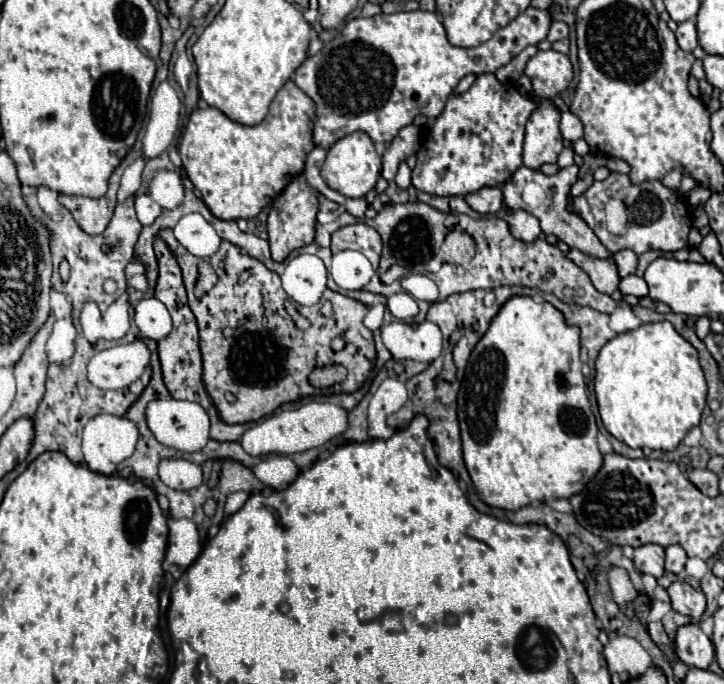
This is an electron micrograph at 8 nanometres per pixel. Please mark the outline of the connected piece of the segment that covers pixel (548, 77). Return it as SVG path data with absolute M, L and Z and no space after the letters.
M538 50L538 54L528 60L524 74L532 80L534 94L538 98L554 98L568 88L574 70L566 54L556 50Z

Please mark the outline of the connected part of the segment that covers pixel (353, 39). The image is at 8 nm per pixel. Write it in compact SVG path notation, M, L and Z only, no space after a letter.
M526 8L508 26L500 28L492 36L492 40L476 48L458 48L448 42L444 24L436 12L416 10L350 20L344 26L344 32L338 34L332 42L326 42L316 56L308 56L294 76L294 82L316 102L318 122L314 126L314 142L328 150L336 140L358 130L366 132L372 142L392 142L392 138L404 126L412 124L418 114L436 118L444 110L444 104L452 90L466 74L496 72L500 66L518 56L526 46L542 42L548 36L550 24L552 16L548 10Z

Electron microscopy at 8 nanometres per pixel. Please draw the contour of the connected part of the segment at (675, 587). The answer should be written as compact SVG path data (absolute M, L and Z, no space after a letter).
M682 580L672 582L668 586L668 596L670 596L672 610L676 610L680 614L686 614L686 616L692 616L692 618L700 618L704 608L706 608L704 594L700 590L696 590L696 588L688 586Z

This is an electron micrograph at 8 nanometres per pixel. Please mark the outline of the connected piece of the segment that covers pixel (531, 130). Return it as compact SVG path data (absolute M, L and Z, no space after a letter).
M538 100L538 108L525 127L524 166L538 170L542 164L554 164L558 160L564 148L558 124L560 110L550 100Z

